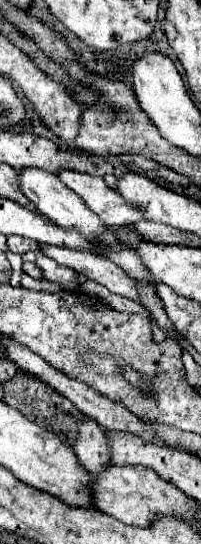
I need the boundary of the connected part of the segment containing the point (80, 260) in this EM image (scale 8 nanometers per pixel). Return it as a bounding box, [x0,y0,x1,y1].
[41,243,141,303]

